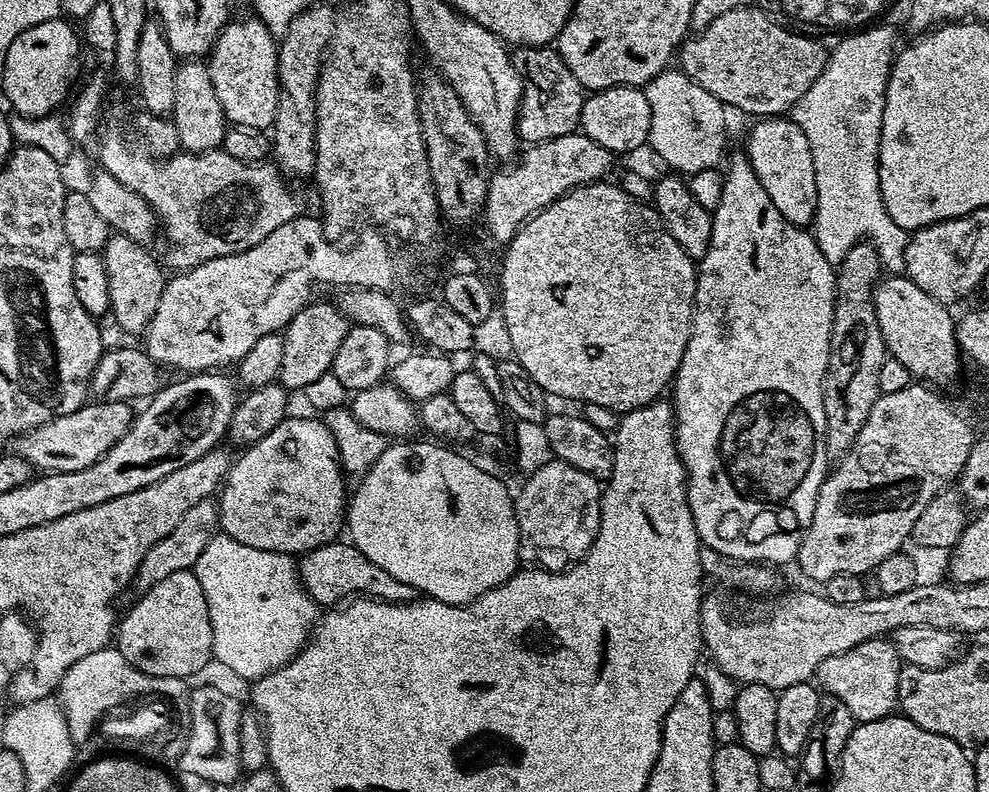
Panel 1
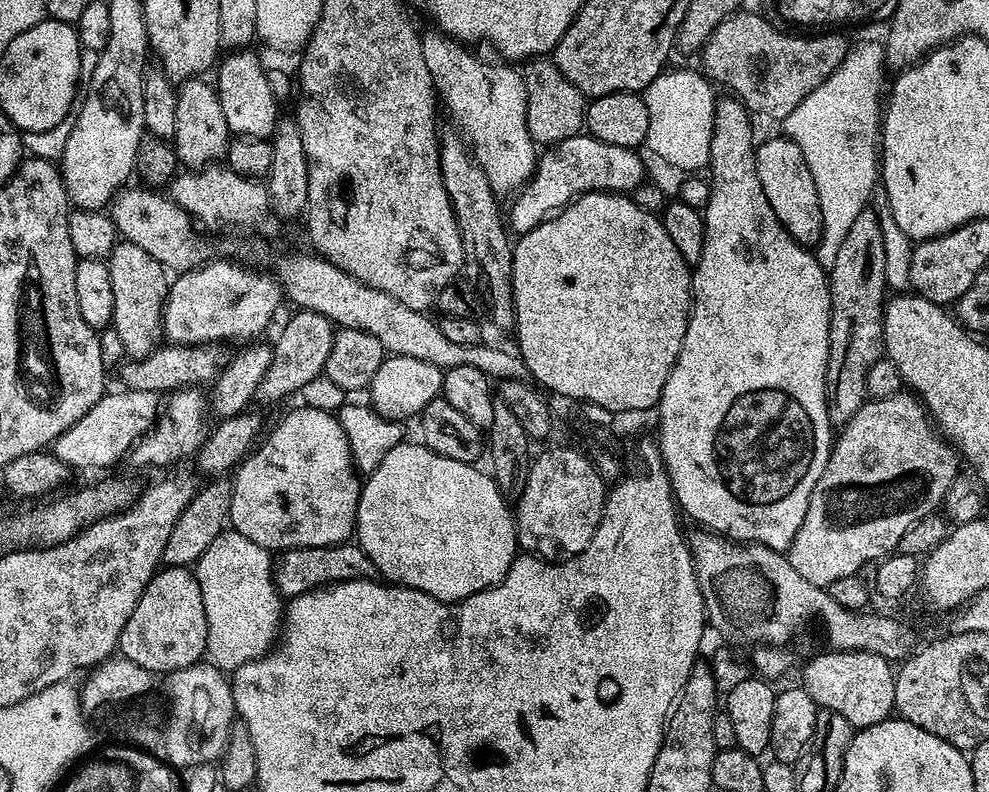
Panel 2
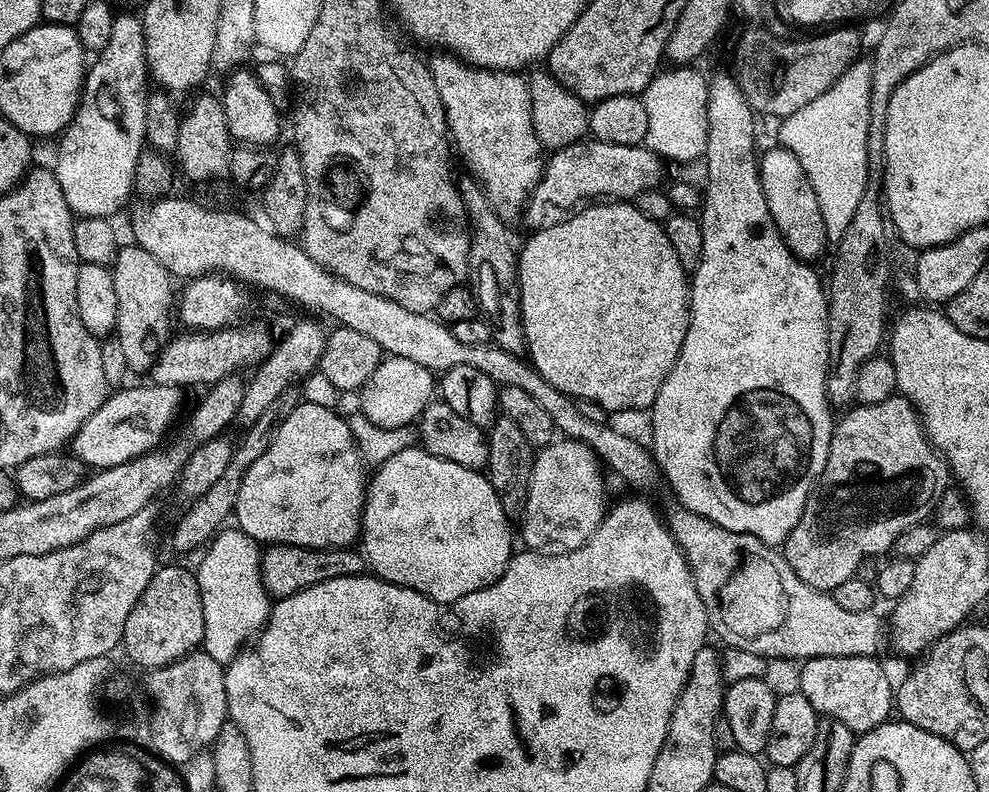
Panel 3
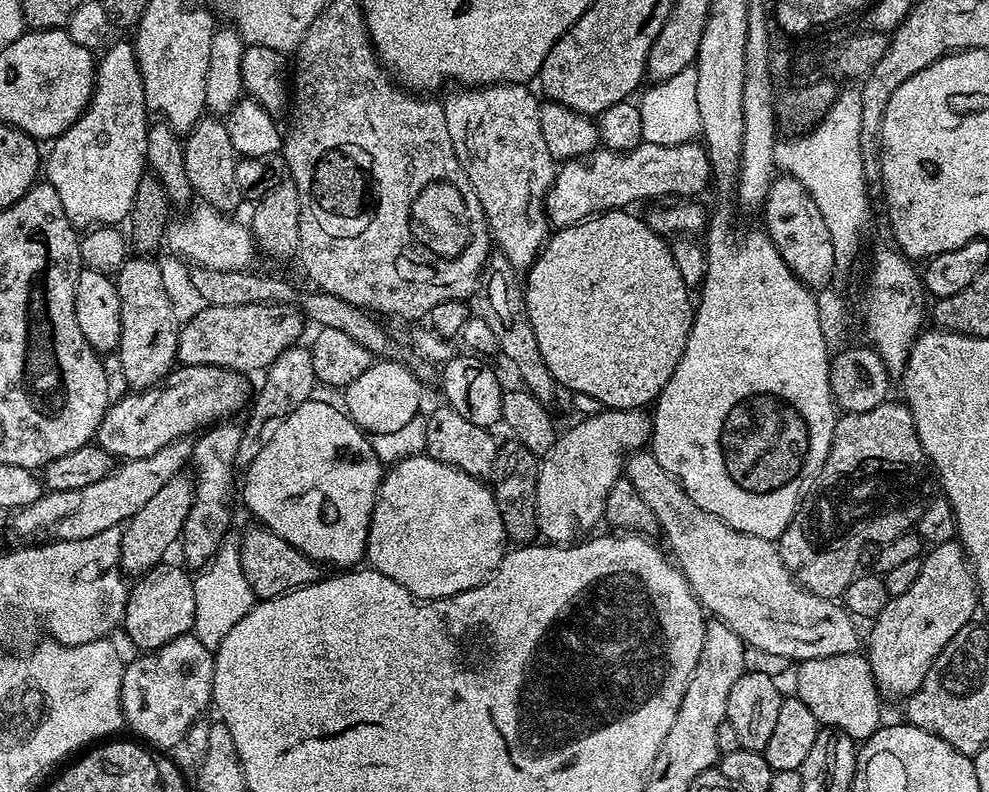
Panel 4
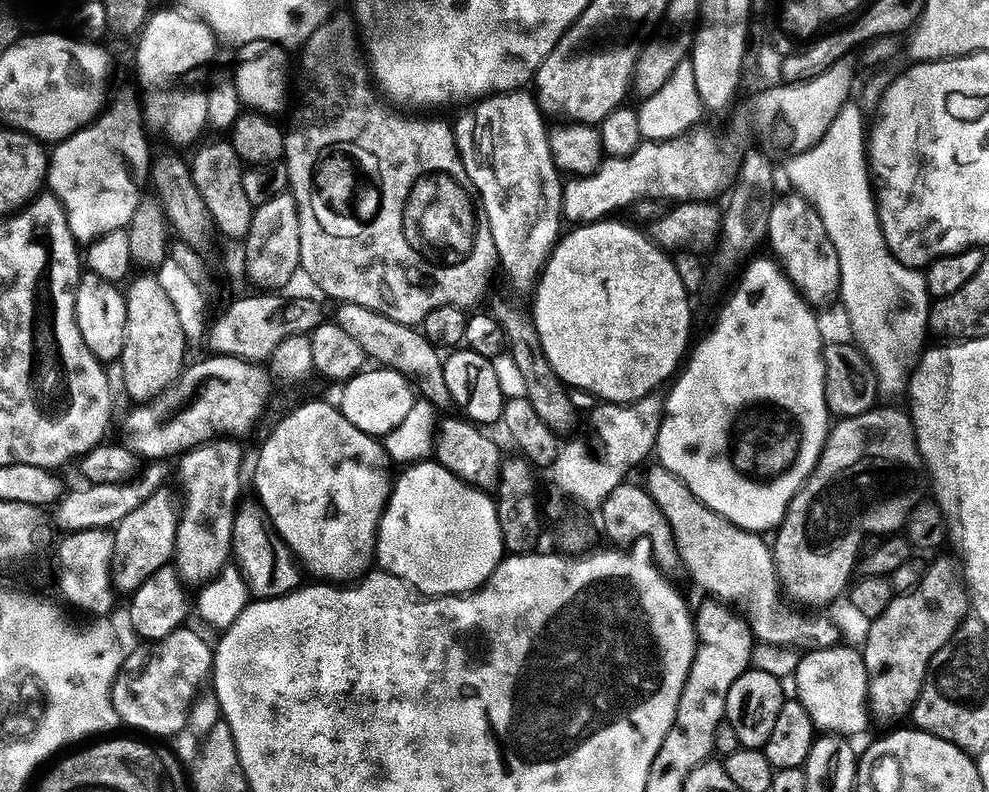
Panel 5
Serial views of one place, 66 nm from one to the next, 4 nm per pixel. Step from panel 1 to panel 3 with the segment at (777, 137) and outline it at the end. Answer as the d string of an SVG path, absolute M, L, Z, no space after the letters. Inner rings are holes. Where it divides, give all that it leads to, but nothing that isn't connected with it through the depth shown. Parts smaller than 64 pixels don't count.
M775 146L768 153L759 157L760 181L766 194L766 206L770 206L770 218L774 218L774 226L778 226L778 234L786 242L798 259L805 262L816 262L830 244L826 234L826 222L822 222L822 210L818 210L818 194L814 194L814 186L810 186L810 178L806 178L806 170L802 170L802 162L783 146Z

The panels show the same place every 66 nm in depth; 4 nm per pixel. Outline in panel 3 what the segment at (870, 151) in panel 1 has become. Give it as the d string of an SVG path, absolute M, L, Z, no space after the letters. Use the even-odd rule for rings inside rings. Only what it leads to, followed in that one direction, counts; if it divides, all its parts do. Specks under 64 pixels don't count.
M861 58L824 94L819 94L796 113L779 121L779 143L789 148L798 162L802 162L806 178L810 178L810 186L814 186L814 194L818 194L818 210L822 210L822 222L826 222L826 234L832 242L838 242L844 236L846 226L850 226L854 210L858 210L858 202L862 202L862 194L866 190L871 77L871 63Z

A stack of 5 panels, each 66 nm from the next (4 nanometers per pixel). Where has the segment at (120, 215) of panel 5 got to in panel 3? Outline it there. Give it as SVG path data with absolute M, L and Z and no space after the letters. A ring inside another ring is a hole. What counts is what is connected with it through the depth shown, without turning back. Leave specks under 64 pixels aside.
M136 14L117 15L106 46L99 49L97 56L100 57L93 64L91 61L87 69L84 90L80 93L80 105L76 108L76 114L59 137L60 149L56 152L54 171L58 186L62 186L62 194L66 194L66 202L77 217L115 217L115 212L127 202L128 195L133 195L135 167L138 165L140 154L146 148L144 135L146 102L150 95L150 73L145 46L143 19Z

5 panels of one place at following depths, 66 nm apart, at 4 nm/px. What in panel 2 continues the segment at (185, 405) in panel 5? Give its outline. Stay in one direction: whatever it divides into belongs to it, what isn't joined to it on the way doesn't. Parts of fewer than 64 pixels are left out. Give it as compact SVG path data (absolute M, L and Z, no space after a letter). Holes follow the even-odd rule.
M127 389L121 391L109 391L97 404L90 406L90 410L86 410L86 414L82 414L82 418L78 418L78 422L74 422L74 426L70 426L70 430L62 433L56 439L56 443L51 445L51 454L57 456L62 462L66 462L69 469L72 470L76 470L76 468L108 468L115 460L120 460L123 456L125 459L137 442L156 423L162 412L162 400L157 393L146 390Z

